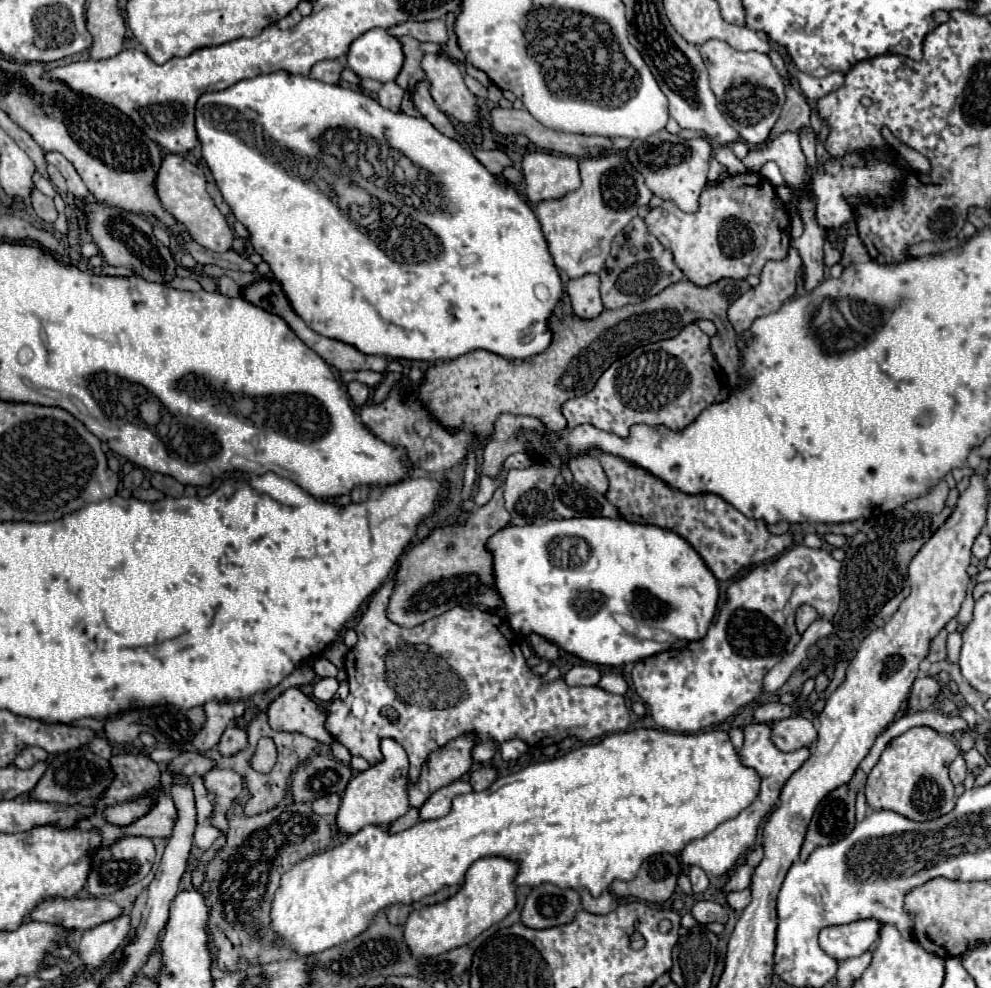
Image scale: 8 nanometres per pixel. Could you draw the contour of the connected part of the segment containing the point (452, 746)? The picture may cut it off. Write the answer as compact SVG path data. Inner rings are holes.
M465 735L433 751L427 757L427 763L423 765L421 777L409 785L411 807L421 807L433 791L451 785L455 779L461 779L461 775L465 775L473 767L471 759L473 747L475 747L475 737Z

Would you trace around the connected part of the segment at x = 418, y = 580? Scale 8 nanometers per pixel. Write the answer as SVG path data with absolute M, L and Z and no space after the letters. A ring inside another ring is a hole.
M499 487L493 499L483 505L475 507L463 525L449 523L445 527L435 529L427 539L415 543L401 559L397 573L395 573L395 589L387 605L387 619L401 625L401 627L415 627L421 625L455 605L465 603L469 605L483 605L489 609L497 609L503 603L495 593L493 573L491 573L491 555L485 549L487 537L491 533L509 525L509 513L505 509L503 489Z

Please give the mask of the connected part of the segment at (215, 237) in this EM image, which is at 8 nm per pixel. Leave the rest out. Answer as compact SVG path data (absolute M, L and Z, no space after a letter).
M173 153L163 157L155 177L155 191L163 209L187 231L187 235L211 251L227 251L231 249L233 231L227 225L225 215L219 213L213 199L205 191L206 184L205 175L198 166L191 165L187 159Z

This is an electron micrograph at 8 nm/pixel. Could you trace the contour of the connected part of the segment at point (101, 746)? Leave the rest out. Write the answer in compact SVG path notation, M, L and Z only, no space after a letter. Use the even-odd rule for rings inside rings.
M95 737L95 739L89 743L89 749L91 749L95 755L103 757L103 759L109 759L109 757L111 757L111 747L109 747L107 739L103 739L103 737Z

